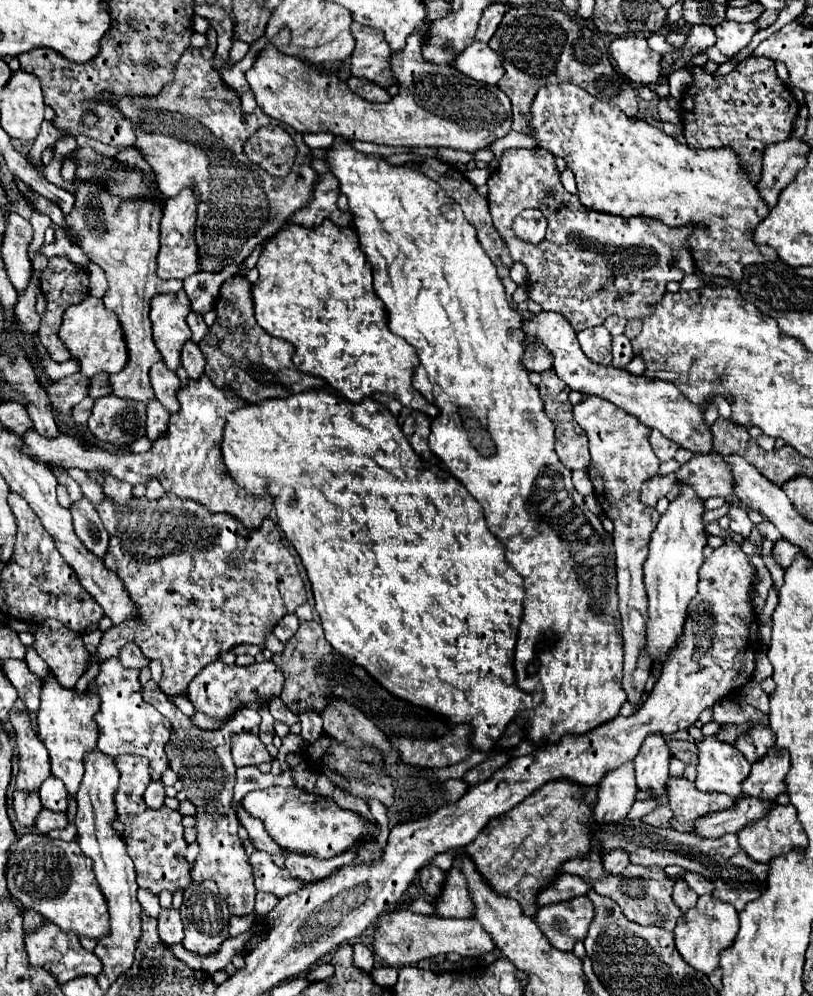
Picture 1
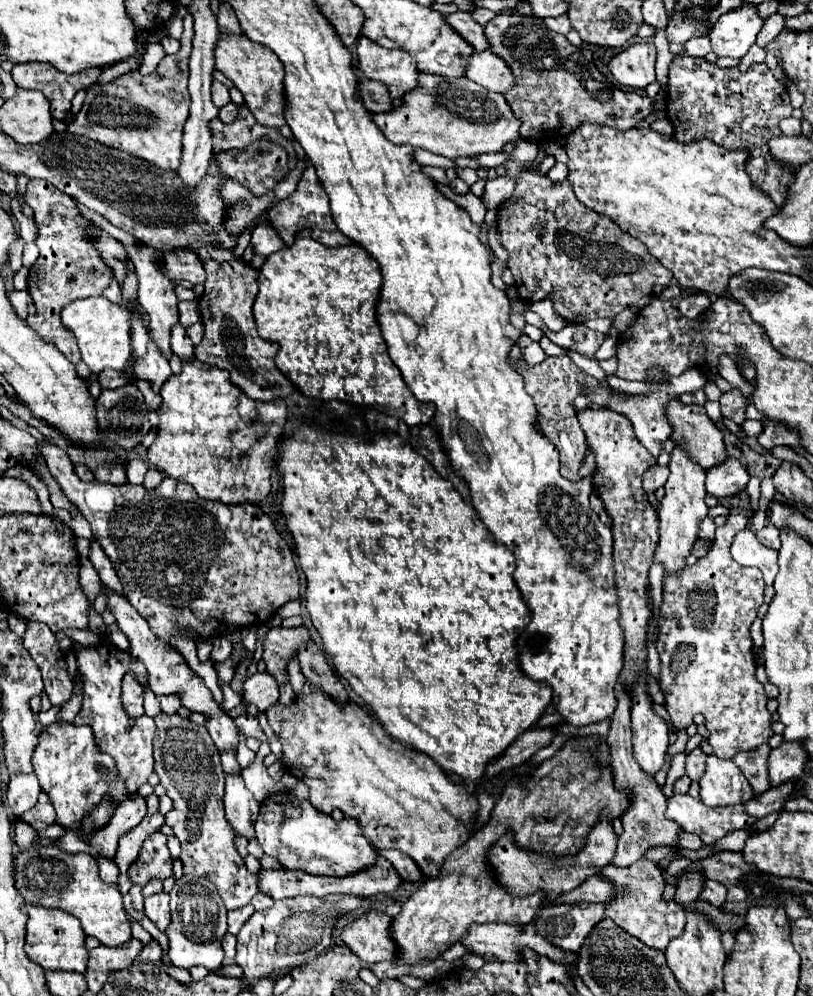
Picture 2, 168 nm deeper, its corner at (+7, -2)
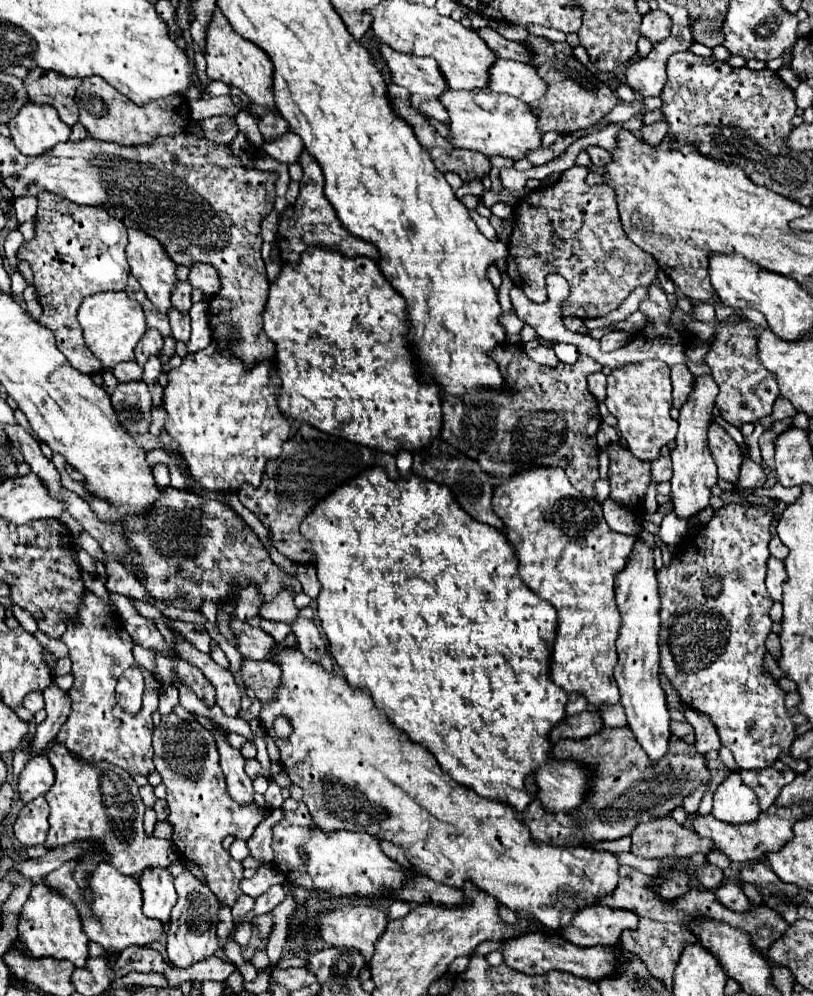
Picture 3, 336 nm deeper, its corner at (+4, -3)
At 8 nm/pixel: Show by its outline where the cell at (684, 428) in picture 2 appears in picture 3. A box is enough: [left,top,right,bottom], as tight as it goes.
[709,422,743,484]

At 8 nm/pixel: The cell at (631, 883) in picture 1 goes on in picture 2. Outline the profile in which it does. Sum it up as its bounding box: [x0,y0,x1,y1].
[600,859,684,951]

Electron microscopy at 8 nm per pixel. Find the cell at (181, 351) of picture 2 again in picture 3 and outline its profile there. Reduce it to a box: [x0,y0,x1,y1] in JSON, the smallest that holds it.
[167,308,191,342]

